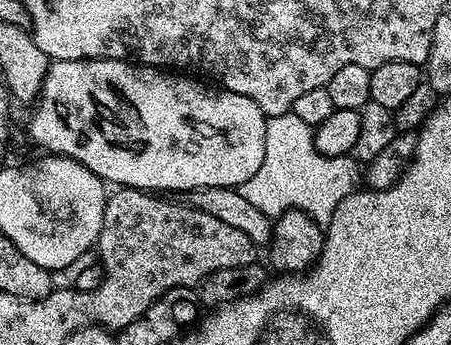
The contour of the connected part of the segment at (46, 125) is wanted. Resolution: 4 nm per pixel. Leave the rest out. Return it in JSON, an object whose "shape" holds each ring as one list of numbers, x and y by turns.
{"shape":[[51,61,47,66,47,74,43,80,43,89,34,102,35,110,31,113,31,141,48,149,48,154,58,155,63,159,70,159,81,163,83,168,93,171,104,183,110,183,115,187,129,189,141,189,144,191,163,191,159,189,172,189,175,193,186,194,192,189,204,189,205,187,225,187,234,189,245,183,245,179,261,167,261,159,265,159,265,127,267,118,263,116,261,107,253,103,245,95,237,95,233,91,222,87,212,87,199,79,192,79,187,75,180,75,175,71,168,71,162,67,132,64,126,61]]}

